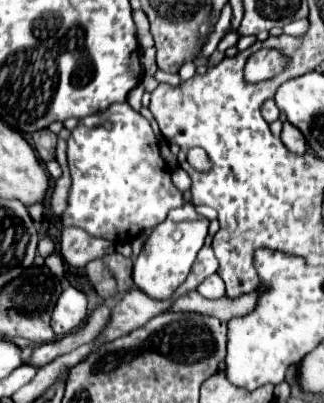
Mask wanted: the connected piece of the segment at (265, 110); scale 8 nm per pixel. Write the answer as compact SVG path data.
M267 99L267 101L261 105L261 115L263 115L263 119L265 119L267 123L279 119L279 109L277 109L277 105L273 103L273 99Z

